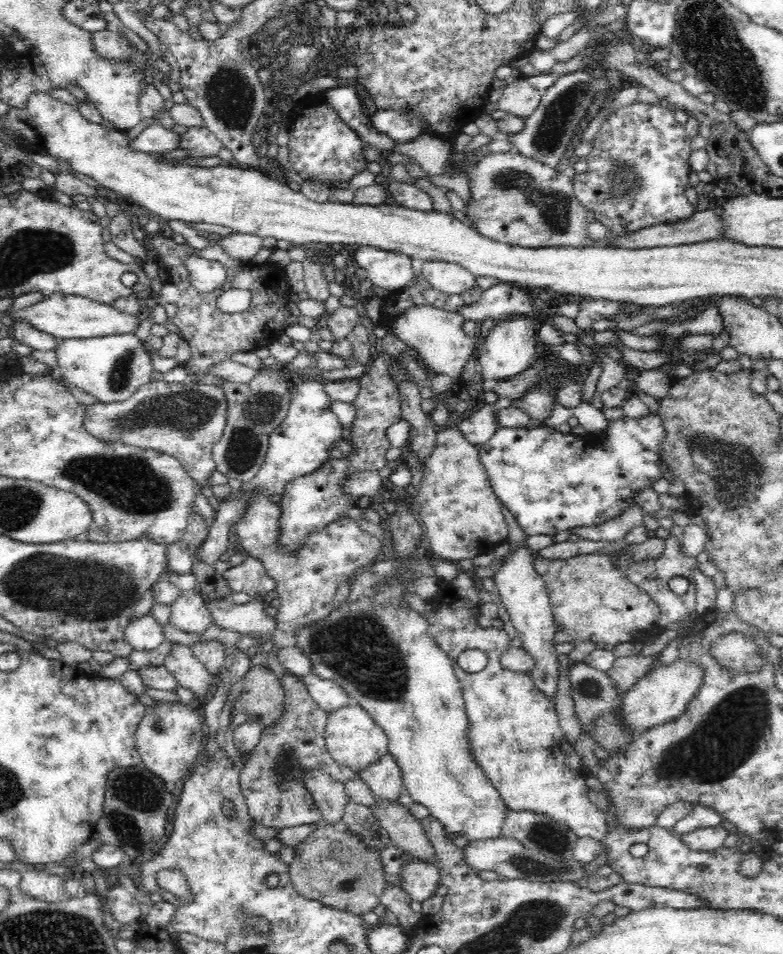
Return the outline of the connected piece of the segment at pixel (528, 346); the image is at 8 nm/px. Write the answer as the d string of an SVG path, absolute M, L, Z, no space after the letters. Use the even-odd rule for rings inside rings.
M531 315L508 319L494 328L485 337L485 342L478 345L478 364L480 364L480 374L486 384L488 382L500 382L516 376L531 366L538 356L540 344L536 342L538 327L534 327L536 322L532 321Z

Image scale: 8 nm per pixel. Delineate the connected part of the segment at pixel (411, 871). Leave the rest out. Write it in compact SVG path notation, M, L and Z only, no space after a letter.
M404 854L404 866L400 870L400 887L410 899L423 902L436 894L440 886L440 871L437 866L422 862L413 856Z

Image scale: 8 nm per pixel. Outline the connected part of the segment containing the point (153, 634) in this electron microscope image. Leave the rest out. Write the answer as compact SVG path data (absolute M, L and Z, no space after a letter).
M146 614L129 622L125 630L125 639L132 650L154 650L166 640L162 627L152 614Z

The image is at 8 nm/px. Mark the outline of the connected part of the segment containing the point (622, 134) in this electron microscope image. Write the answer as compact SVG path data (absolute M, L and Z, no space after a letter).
M632 102L622 109L611 112L602 121L602 132L597 132L594 140L594 150L586 156L588 172L574 176L573 192L582 209L587 213L592 212L594 220L604 225L605 230L610 230L614 237L636 234L639 229L658 225L662 222L688 221L695 216L695 206L689 201L686 194L688 176L692 172L688 166L688 157L691 148L691 138L686 136L686 128L676 122L673 113L666 111L668 119L658 120L656 114L648 114L654 108L656 114L662 114L660 105Z

